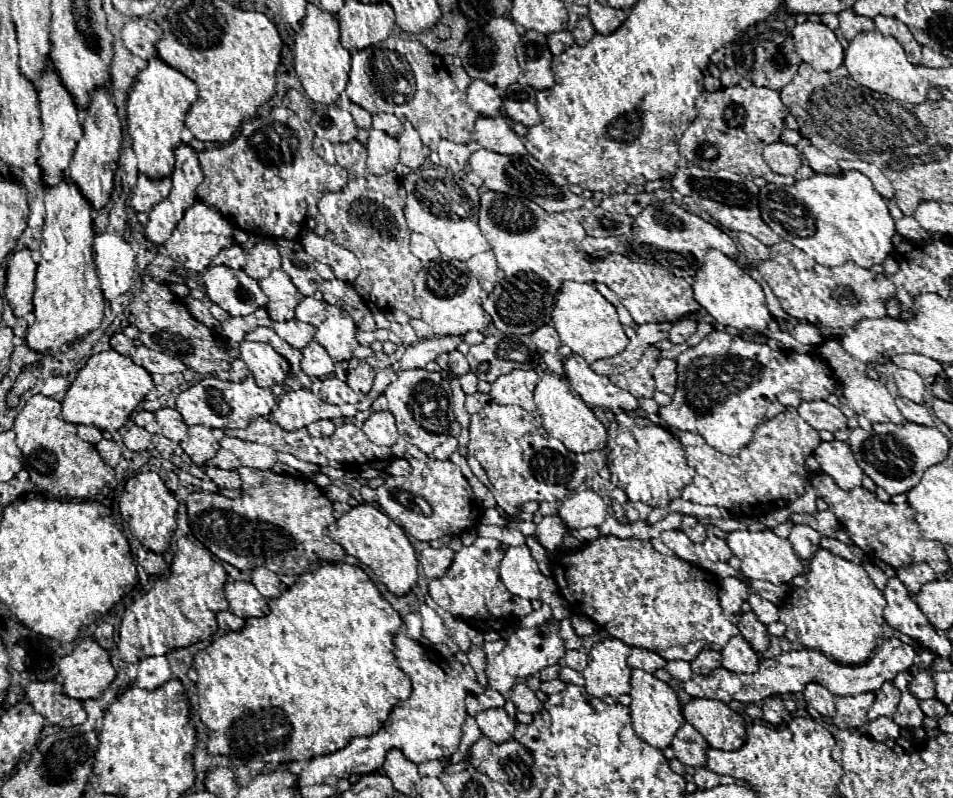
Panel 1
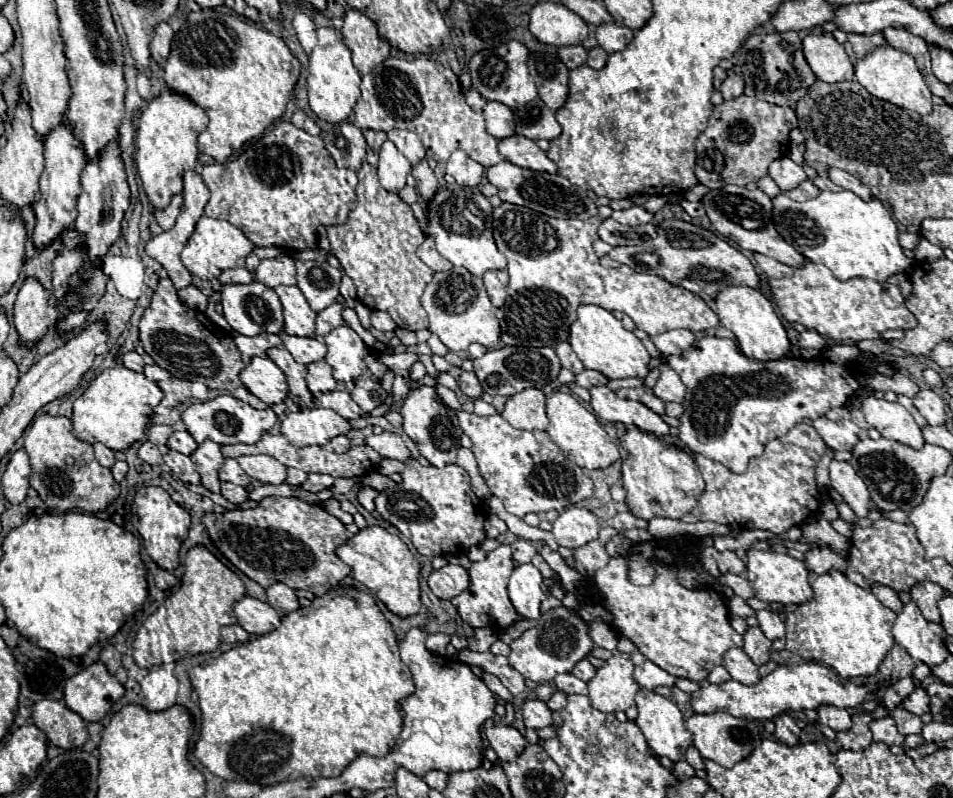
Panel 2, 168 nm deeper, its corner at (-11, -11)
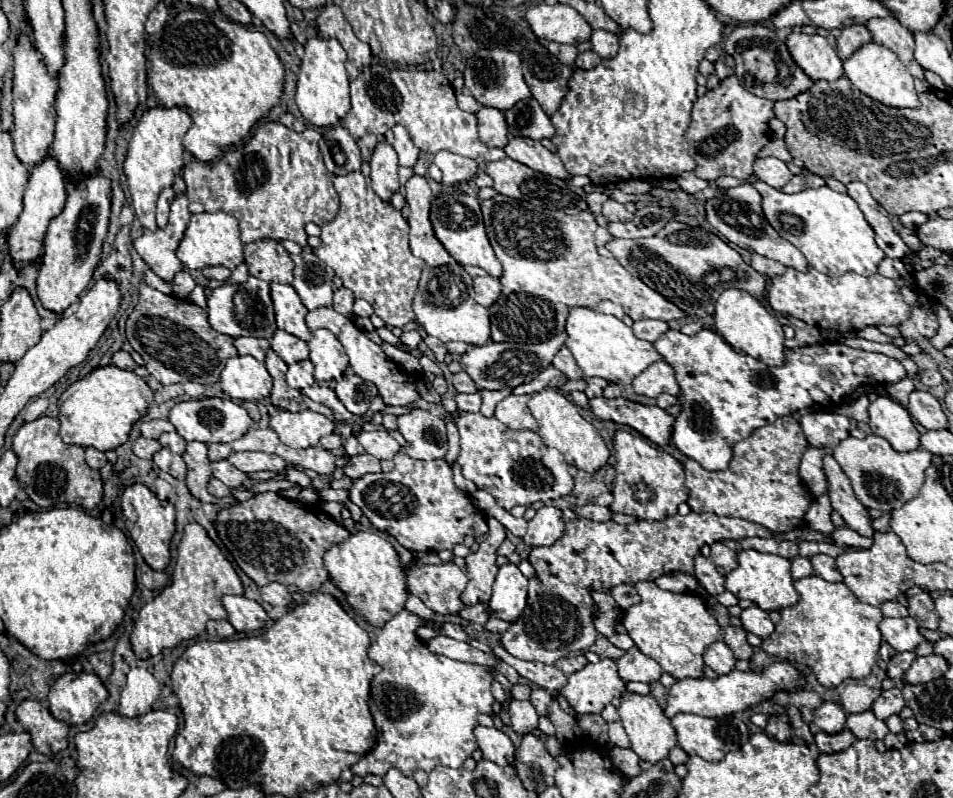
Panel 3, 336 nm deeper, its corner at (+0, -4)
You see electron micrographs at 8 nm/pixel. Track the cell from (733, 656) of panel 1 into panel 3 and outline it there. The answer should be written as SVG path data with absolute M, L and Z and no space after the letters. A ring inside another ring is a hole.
M714 642L704 652L704 662L716 672L716 674L730 674L734 670L736 658L726 642Z

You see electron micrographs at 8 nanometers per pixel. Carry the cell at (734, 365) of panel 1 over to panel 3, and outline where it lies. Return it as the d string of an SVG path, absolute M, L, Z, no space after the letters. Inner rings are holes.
M668 330L664 338L654 342L654 348L674 368L680 386L678 406L682 410L674 422L672 442L706 470L726 470L736 442L746 440L754 430L782 416L810 406L836 406L860 384L898 382L906 376L898 360L846 344L786 348L786 362L782 366L768 366L748 354L736 352L714 330L700 330L694 336Z

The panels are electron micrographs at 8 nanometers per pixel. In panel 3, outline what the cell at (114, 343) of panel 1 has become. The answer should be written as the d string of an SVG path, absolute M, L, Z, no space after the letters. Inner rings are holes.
M118 350L118 352L112 356L112 364L116 364L116 366L122 368L122 370L134 370L134 368L136 368L132 356L130 356L126 350Z

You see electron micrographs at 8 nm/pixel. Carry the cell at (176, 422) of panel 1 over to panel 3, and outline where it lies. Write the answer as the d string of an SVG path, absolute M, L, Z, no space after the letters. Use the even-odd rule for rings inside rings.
M178 432L162 434L158 440L160 440L160 444L162 444L164 448L170 448L170 450L172 450L172 452L176 452L176 454L182 454L182 452L184 452L184 448L186 448L186 440L184 440Z

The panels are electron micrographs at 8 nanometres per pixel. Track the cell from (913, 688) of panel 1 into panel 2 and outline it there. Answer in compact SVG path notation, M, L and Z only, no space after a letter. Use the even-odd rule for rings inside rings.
M917 687L907 699L903 699L901 707L913 715L923 715L929 711L929 695L925 693L925 689Z

